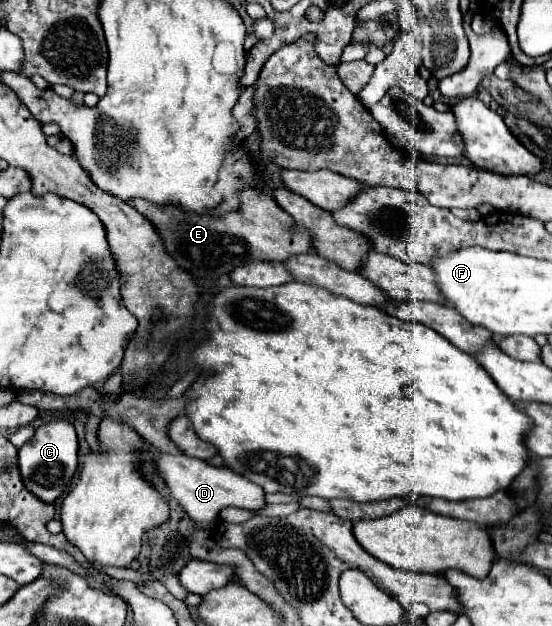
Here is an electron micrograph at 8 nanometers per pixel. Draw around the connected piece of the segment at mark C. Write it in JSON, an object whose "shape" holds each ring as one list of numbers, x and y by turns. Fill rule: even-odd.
{"shape":[[56,420,42,424,36,434,18,450,18,468,24,486,42,502,54,502,68,488,78,468,78,436,70,422]]}

